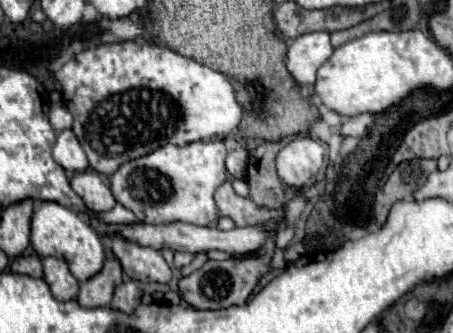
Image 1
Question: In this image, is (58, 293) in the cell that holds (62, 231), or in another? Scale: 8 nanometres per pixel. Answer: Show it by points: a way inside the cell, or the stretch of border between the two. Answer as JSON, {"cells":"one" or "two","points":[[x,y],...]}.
{"cells":"two","points":[[42,258],[54,257],[64,259],[68,263],[70,272],[76,277],[76,280],[78,280],[79,283]]}

